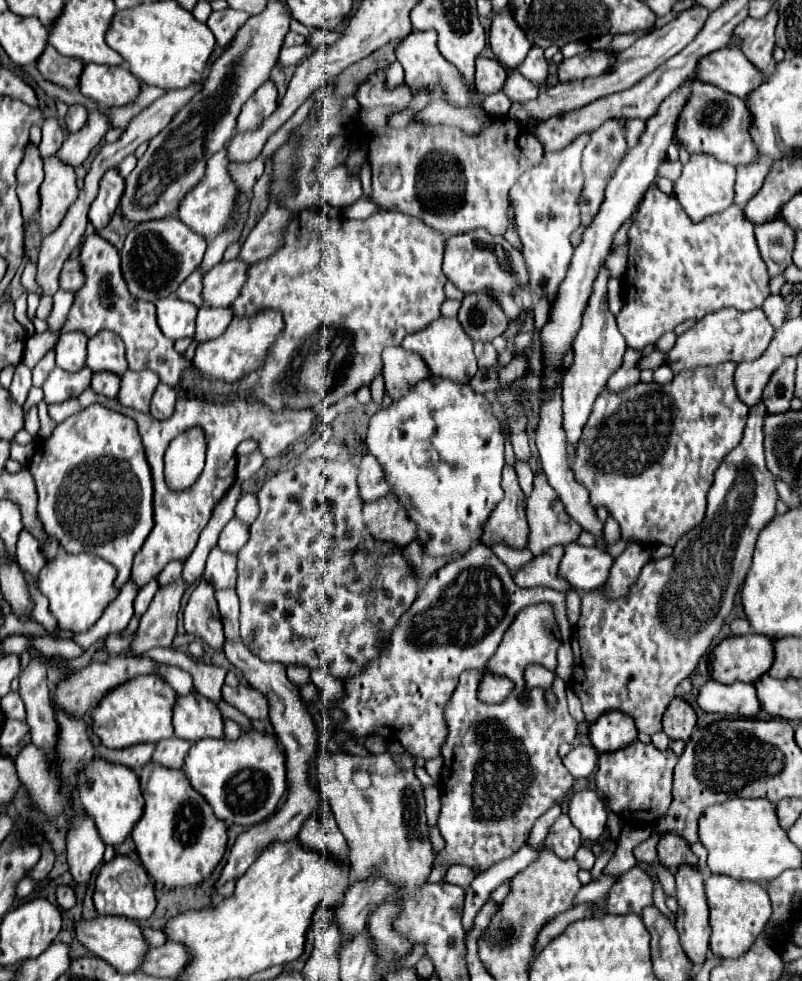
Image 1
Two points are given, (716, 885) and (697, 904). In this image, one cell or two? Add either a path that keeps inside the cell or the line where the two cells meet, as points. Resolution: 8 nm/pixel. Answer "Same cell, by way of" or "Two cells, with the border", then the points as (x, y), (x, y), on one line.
Two cells, with the border (705, 877), (704, 884), (706, 889), (707, 903), (710, 911), (709, 925), (712, 931), (710, 936), (709, 951)

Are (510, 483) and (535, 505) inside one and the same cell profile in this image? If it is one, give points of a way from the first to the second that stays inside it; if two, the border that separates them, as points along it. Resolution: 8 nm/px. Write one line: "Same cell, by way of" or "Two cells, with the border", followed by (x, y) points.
Two cells, with the border (526, 496), (526, 501), (524, 504), (528, 523), (528, 541), (526, 548)

